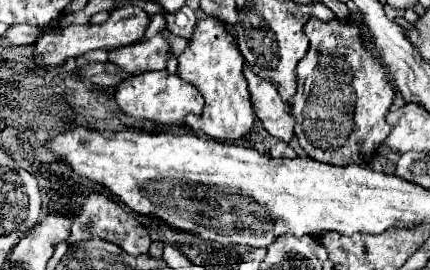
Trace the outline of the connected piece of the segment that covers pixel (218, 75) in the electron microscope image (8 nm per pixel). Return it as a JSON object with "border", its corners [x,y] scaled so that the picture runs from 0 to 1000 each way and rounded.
{"border":[[[467,67],[440,141],[440,170],[412,207],[412,222],[412,274],[444,304],[477,363],[467,422],[440,430],[440,467],[505,519],[556,519],[579,496],[598,437],[579,370],[574,296],[565,281],[565,207],[523,96],[505,89],[505,67]]]}

